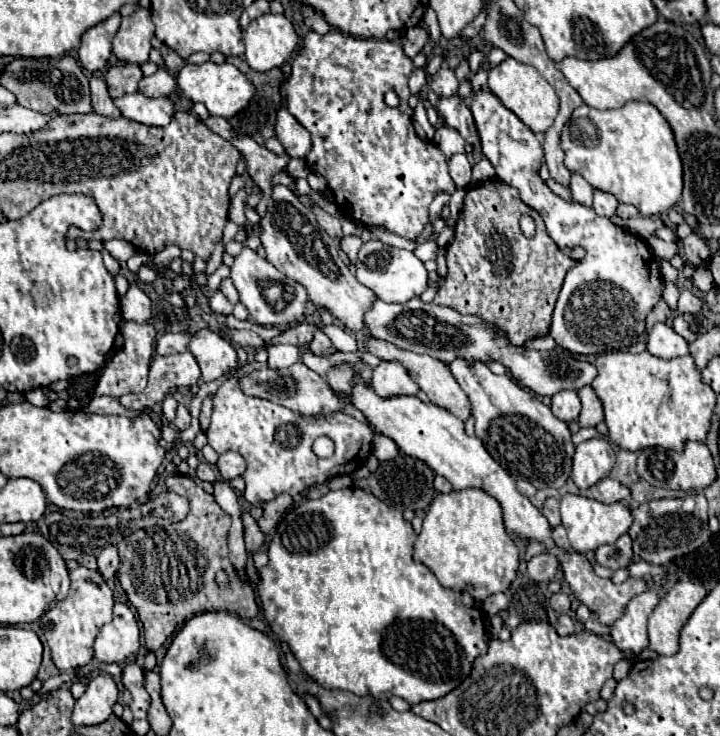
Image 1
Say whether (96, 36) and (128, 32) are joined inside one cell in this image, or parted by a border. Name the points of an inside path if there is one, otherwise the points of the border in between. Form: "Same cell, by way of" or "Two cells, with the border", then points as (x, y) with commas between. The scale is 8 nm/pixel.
Two cells, with the border (113, 59), (112, 40), (113, 37), (117, 34), (119, 27), (121, 26), (122, 17)

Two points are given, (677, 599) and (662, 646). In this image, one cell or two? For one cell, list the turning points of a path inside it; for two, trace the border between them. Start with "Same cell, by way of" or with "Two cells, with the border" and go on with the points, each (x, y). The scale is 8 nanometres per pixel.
Same cell, by way of (675, 623)

